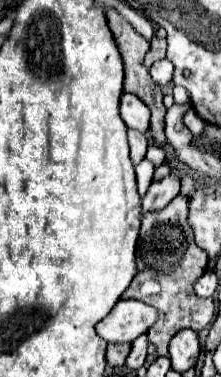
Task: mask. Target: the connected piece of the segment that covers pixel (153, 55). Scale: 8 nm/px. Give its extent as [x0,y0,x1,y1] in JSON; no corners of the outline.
[145,36,167,68]

